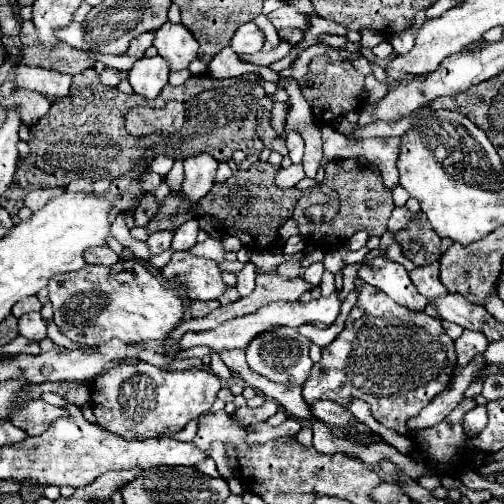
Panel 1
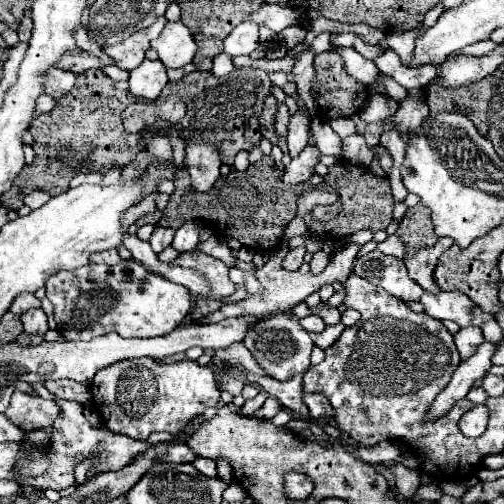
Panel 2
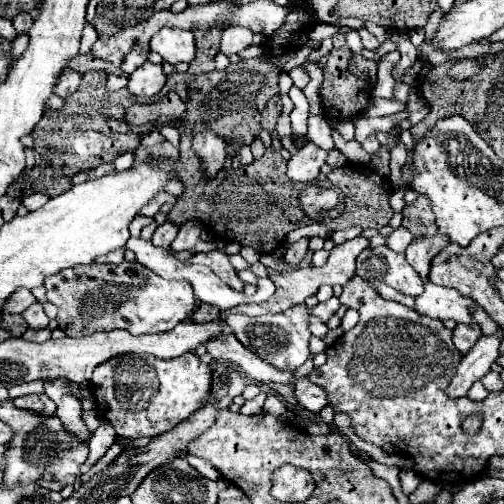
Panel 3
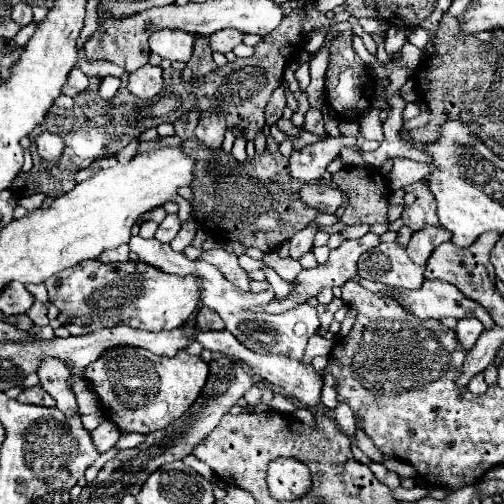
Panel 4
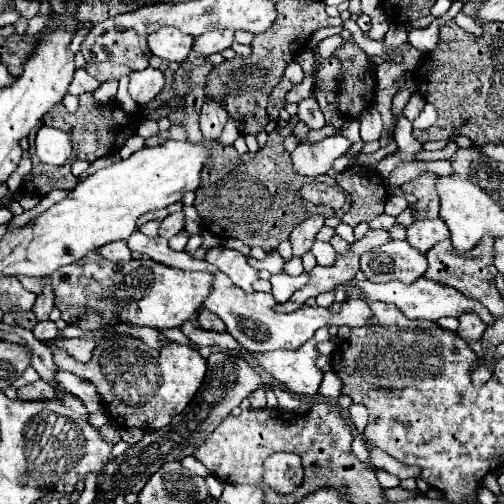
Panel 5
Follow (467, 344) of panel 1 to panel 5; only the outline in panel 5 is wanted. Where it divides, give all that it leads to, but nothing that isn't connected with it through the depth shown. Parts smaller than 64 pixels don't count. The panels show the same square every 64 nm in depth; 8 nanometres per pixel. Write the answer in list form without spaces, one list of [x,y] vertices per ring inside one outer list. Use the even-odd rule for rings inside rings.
[[[464,314],[458,318],[460,326],[458,326],[458,334],[462,340],[480,340],[480,336],[486,330],[486,324],[476,316],[476,314]]]

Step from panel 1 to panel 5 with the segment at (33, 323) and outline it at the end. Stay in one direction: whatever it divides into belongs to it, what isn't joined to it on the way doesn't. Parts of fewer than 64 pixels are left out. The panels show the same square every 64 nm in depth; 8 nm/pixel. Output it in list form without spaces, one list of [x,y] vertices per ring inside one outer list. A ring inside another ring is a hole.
[[[42,278],[42,282],[44,282],[44,286],[46,286],[46,290],[44,290],[42,296],[36,298],[36,304],[34,304],[34,308],[32,308],[32,312],[34,312],[36,318],[38,318],[38,322],[48,320],[48,316],[50,316],[50,312],[52,312],[52,308],[54,308],[52,290],[50,290],[50,284],[48,284],[50,278]]]

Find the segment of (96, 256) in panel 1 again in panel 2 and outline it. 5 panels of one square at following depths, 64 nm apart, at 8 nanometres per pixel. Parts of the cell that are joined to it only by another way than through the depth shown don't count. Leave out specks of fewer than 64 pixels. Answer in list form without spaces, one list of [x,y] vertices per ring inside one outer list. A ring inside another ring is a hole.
[[[110,248],[108,252],[96,252],[96,254],[92,254],[92,258],[90,258],[90,262],[92,264],[118,264],[122,258],[118,256],[118,252],[114,250],[114,248]]]

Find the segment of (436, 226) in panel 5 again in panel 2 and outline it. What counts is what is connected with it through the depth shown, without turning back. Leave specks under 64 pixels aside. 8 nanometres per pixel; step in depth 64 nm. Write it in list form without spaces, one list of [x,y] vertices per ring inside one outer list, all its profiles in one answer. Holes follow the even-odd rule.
[[[440,238],[432,248],[422,248],[422,252],[414,256],[406,256],[406,268],[412,280],[420,284],[426,292],[440,292],[436,280],[434,280],[434,268],[438,264],[438,258],[454,244],[454,240]]]

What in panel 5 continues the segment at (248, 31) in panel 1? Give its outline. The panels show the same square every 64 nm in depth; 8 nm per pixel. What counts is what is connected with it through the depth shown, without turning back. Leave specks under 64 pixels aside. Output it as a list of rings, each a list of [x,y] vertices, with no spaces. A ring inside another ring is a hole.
[[[216,30],[216,32],[206,32],[198,38],[194,38],[194,52],[210,56],[214,52],[222,52],[230,48],[234,42],[234,32],[232,30]]]

